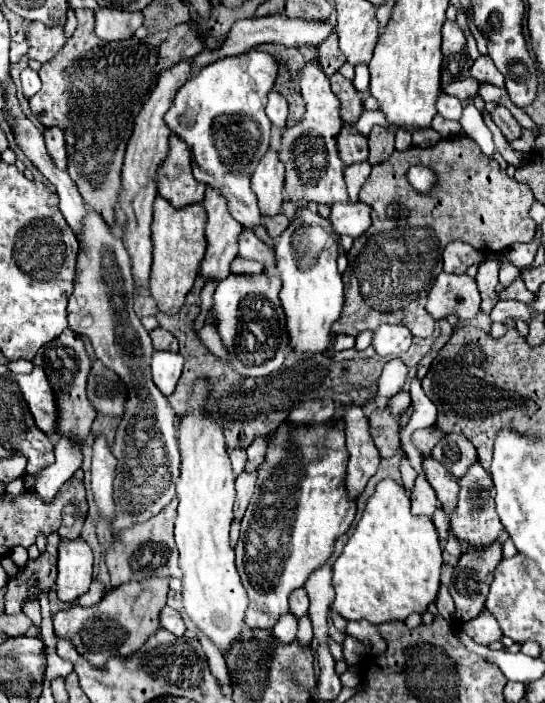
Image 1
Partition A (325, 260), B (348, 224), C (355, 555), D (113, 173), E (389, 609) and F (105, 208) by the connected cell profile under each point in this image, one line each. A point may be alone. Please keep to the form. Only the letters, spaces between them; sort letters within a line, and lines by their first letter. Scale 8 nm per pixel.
A
B
C E
D F

